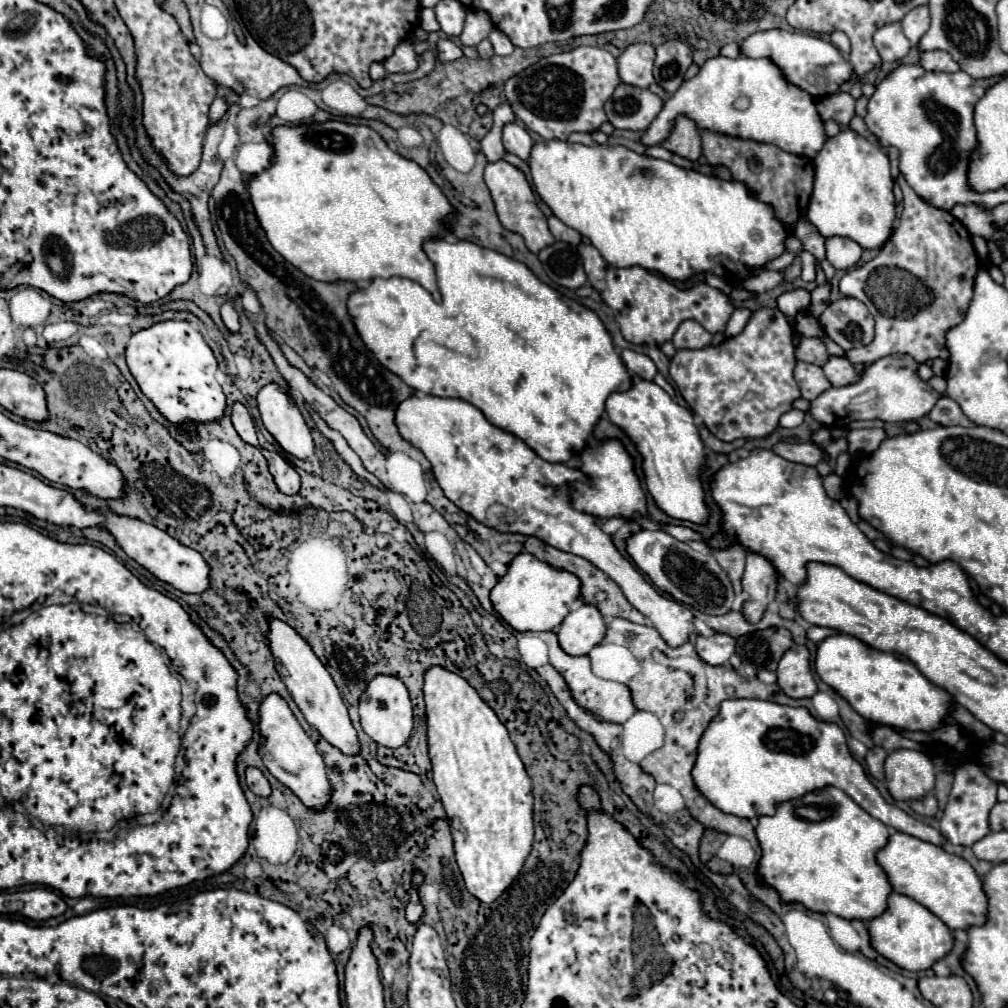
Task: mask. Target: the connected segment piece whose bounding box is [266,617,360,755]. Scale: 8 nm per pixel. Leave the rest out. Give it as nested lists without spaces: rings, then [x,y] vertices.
[[[266,617],[268,621],[268,643],[270,643],[270,651],[274,657],[274,665],[276,671],[280,675],[280,679],[284,681],[284,685],[288,687],[292,699],[296,701],[298,709],[302,711],[304,719],[334,747],[338,747],[342,753],[354,755],[358,753],[358,737],[356,737],[356,729],[350,723],[348,717],[348,709],[340,697],[338,687],[334,685],[330,673],[326,671],[326,667],[320,663],[320,659],[316,657],[316,653],[312,651],[312,647],[284,621],[276,619],[276,617]]]

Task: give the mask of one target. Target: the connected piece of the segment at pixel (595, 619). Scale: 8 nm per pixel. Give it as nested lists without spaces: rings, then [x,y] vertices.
[[[584,603],[576,605],[558,629],[560,647],[568,655],[588,655],[606,635],[606,623],[596,607]]]

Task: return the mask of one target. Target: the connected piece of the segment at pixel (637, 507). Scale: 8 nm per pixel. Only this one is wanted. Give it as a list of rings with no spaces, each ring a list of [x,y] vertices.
[[[606,441],[598,445],[596,449],[588,447],[580,455],[582,459],[582,469],[590,483],[574,483],[572,485],[572,505],[578,511],[590,513],[600,519],[610,519],[610,517],[632,517],[632,515],[646,515],[646,497],[640,489],[640,481],[634,473],[632,459],[624,451],[622,443],[618,441]]]

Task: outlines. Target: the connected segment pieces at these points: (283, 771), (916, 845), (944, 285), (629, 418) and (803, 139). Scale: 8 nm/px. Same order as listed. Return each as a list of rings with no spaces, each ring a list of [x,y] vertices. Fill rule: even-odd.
[[[270,693],[260,701],[258,717],[260,717],[260,721],[258,721],[260,737],[264,741],[258,747],[258,753],[260,753],[266,769],[280,783],[284,783],[288,789],[292,789],[302,799],[304,805],[308,805],[312,809],[320,809],[328,801],[328,795],[330,795],[330,781],[326,777],[324,761],[318,755],[312,739],[306,735],[302,725],[296,721],[288,703],[280,695]]]
[[[902,831],[890,835],[890,841],[882,851],[878,851],[876,859],[886,871],[896,893],[908,895],[922,903],[950,929],[968,929],[986,923],[988,895],[984,895],[984,881],[966,859]]]
[[[902,177],[898,183],[904,191],[904,203],[902,203],[904,211],[898,221],[898,227],[894,229],[892,237],[886,241],[886,245],[880,249],[880,253],[872,261],[848,271],[838,283],[838,289],[842,295],[860,299],[864,305],[870,307],[870,313],[876,313],[874,341],[870,345],[846,351],[846,357],[850,363],[870,365],[880,357],[896,355],[896,353],[908,353],[918,363],[932,361],[936,357],[950,361],[950,351],[946,347],[946,331],[956,327],[964,319],[968,305],[972,301],[972,283],[974,283],[976,271],[980,269],[980,261],[970,241],[968,229],[948,211],[932,207],[930,203],[920,199]]]
[[[636,377],[630,391],[612,393],[608,397],[606,415],[636,445],[636,451],[642,457],[648,493],[652,495],[658,509],[662,509],[672,519],[706,525],[710,509],[706,505],[700,479],[700,473],[706,469],[706,453],[700,433],[692,421],[692,413],[676,405],[656,383]]]
[[[716,55],[708,59],[696,77],[684,81],[680,89],[664,101],[662,111],[646,129],[642,143],[658,145],[668,137],[668,131],[674,123],[676,115],[686,115],[696,121],[698,127],[718,131],[724,135],[752,139],[758,143],[772,143],[792,155],[814,157],[820,147],[826,143],[828,135],[824,131],[824,121],[816,111],[814,97],[808,91],[788,83],[784,79],[784,71],[772,63],[772,59],[748,59],[740,55],[736,59],[728,59],[724,55]],[[738,97],[748,97],[750,107],[740,111],[734,107]]]

